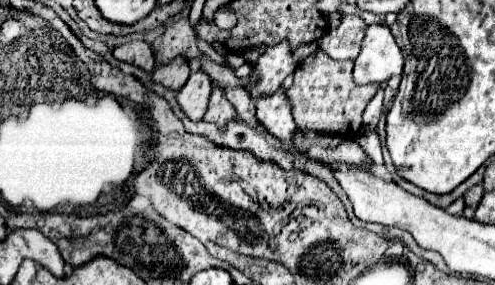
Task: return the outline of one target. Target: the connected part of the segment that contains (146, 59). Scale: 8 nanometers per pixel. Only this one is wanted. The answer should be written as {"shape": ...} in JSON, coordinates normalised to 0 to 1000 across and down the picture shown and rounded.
{"shape":[[[261,144],[244,165],[236,165],[228,179],[228,200],[236,214],[253,214],[265,221],[289,249],[309,249],[313,242],[313,200],[309,200],[309,172],[301,151],[293,144]]]}

